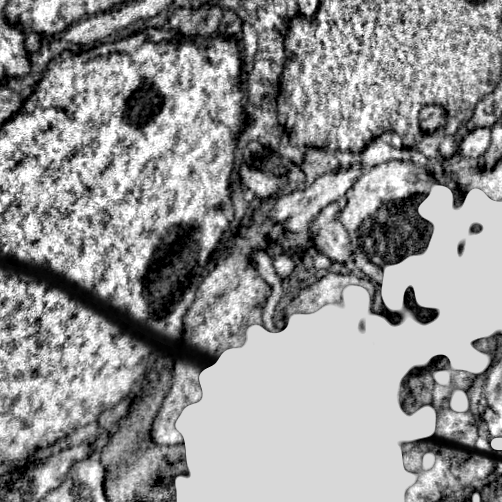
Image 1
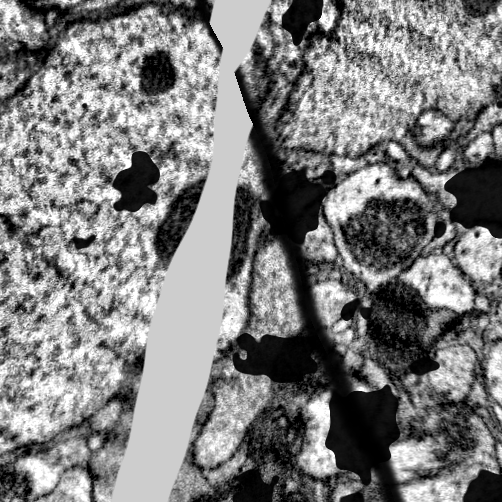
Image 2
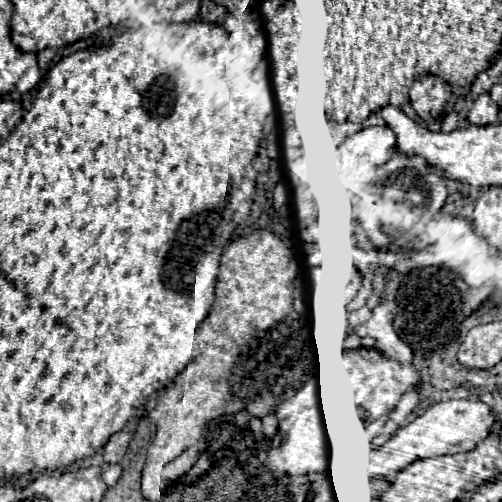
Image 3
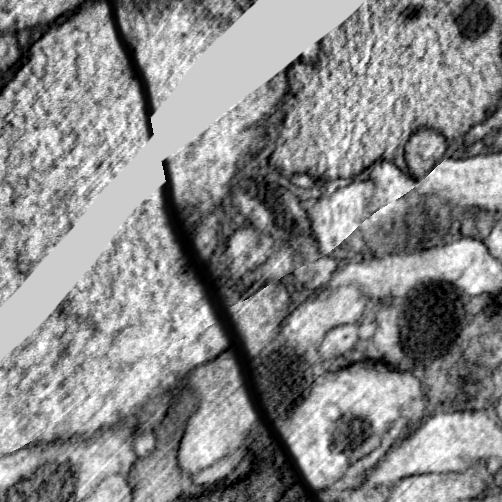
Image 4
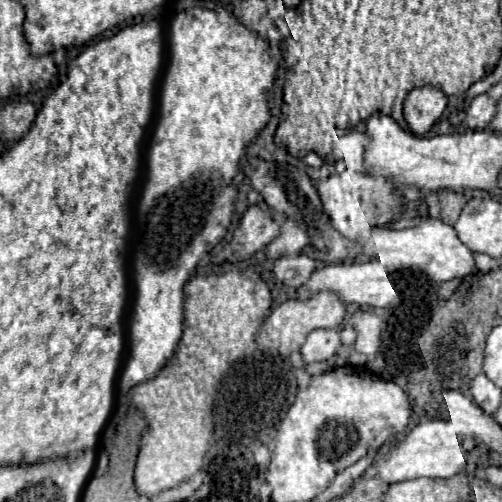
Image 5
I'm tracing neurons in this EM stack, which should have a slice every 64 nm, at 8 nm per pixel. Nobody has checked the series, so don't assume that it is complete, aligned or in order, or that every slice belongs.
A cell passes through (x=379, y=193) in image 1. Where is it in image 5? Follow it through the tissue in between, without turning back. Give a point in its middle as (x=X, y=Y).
(x=347, y=198)

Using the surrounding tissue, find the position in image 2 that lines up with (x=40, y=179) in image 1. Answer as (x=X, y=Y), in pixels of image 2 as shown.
(x=52, y=151)

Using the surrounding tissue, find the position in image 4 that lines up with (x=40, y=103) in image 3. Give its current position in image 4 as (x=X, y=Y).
(x=20, y=80)

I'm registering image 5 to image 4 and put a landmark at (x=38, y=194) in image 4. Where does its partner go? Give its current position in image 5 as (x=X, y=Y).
(x=86, y=217)

